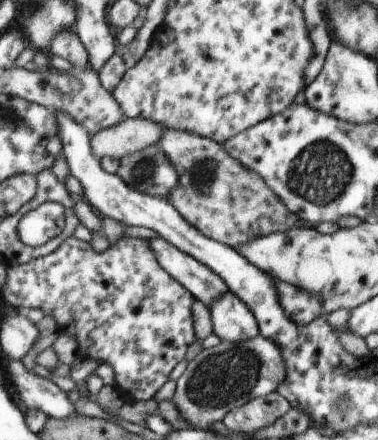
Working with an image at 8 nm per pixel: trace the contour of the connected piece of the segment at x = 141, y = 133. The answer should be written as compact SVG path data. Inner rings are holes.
M124 117L122 122L91 137L91 151L98 161L104 157L120 160L157 144L162 133L162 125L151 120Z

